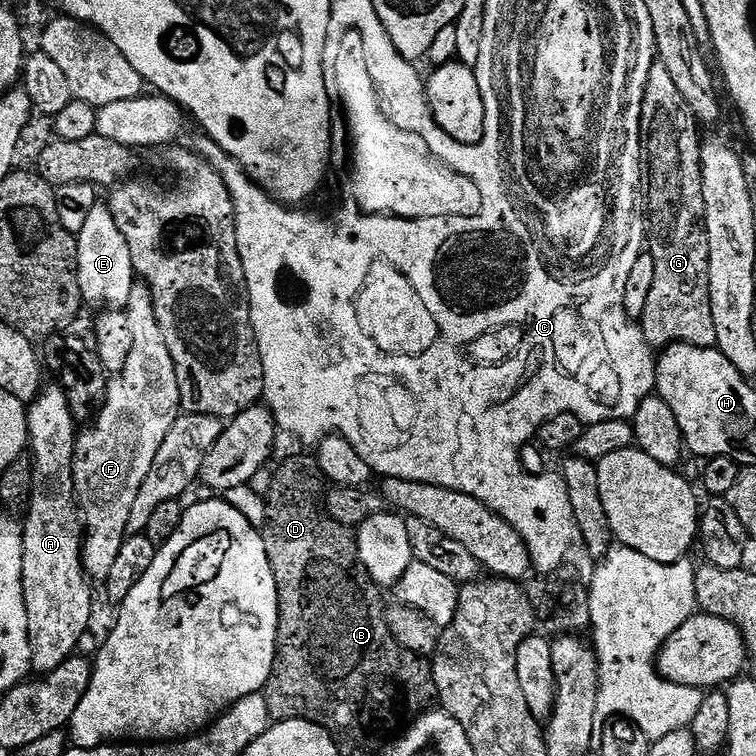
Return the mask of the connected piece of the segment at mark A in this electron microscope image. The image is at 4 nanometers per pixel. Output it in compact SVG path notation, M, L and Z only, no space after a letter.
M55 382L49 385L27 409L32 497L22 520L22 590L28 619L31 671L38 672L36 674L58 670L73 659L80 641L89 635L88 623L92 620L93 585L84 573L82 517L72 477L72 464L77 458L78 425L60 385Z

